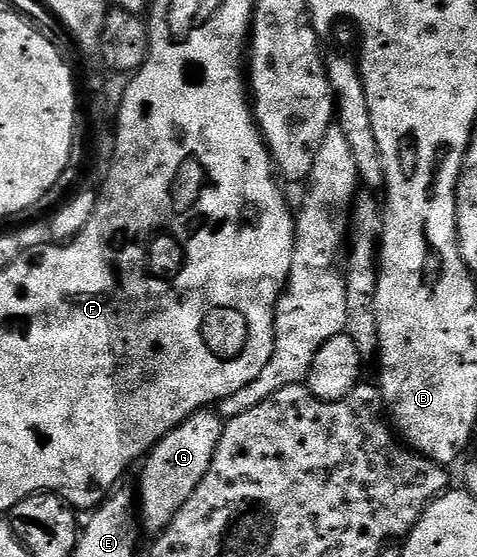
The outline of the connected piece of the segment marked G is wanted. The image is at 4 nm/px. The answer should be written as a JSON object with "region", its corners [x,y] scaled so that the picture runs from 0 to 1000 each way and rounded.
{"region":[[[419,738],[407,741],[396,752],[388,752],[354,781],[346,781],[329,794],[323,806],[308,815],[300,835],[300,858],[287,876],[287,907],[296,916],[296,935],[323,953],[348,950],[388,910],[396,889],[413,882],[421,860],[438,846],[447,831],[447,817],[455,810],[455,795],[463,795],[468,765],[472,758],[457,740]]]}

